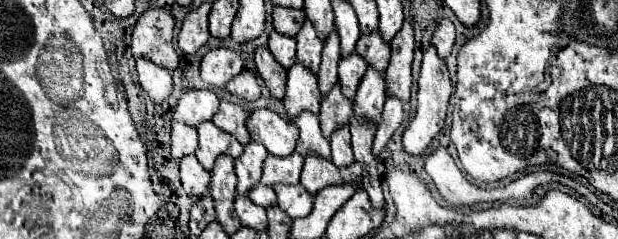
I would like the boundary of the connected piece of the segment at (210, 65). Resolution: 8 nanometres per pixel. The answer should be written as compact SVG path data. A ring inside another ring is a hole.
M212 48L206 52L200 64L200 76L206 84L224 88L230 78L234 78L244 68L244 62L236 50Z

